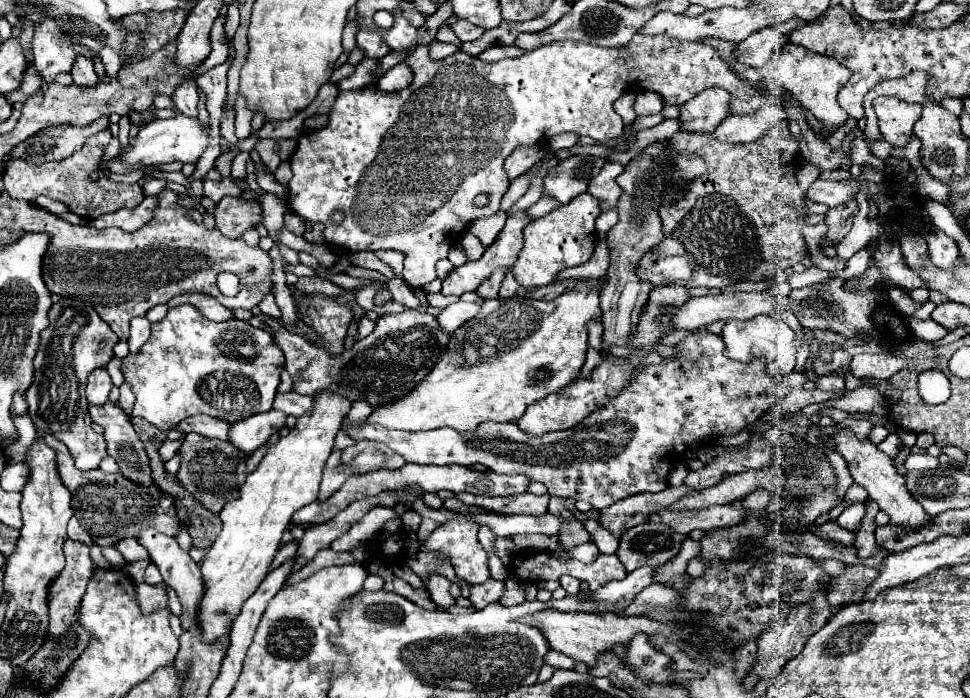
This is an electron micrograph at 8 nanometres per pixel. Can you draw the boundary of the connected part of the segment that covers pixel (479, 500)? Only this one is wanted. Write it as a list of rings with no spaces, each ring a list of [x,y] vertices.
[[[459,493],[459,499],[465,505],[483,507],[483,509],[499,513],[499,515],[545,515],[547,503],[549,503],[549,495],[531,495],[531,493],[515,495],[511,499]]]

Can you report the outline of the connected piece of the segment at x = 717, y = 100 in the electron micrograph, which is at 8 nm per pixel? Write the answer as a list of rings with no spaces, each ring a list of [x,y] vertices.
[[[707,89],[697,97],[697,103],[685,103],[679,113],[681,131],[713,133],[715,127],[729,115],[729,93],[725,89]]]

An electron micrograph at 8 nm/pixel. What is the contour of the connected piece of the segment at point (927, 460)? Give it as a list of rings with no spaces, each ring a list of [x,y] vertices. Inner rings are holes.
[[[919,453],[919,455],[909,455],[905,459],[905,467],[907,471],[923,471],[923,469],[937,469],[939,467],[939,461],[931,455],[925,455],[925,453]]]

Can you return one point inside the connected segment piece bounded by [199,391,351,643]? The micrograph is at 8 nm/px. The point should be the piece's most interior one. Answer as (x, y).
(288, 477)

